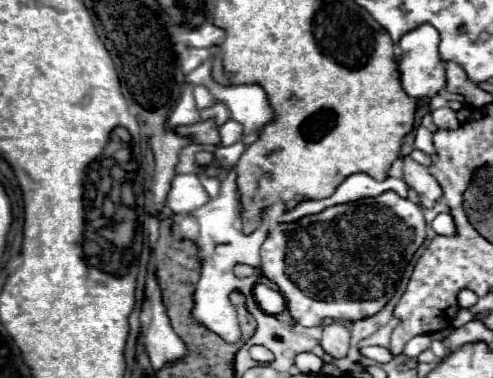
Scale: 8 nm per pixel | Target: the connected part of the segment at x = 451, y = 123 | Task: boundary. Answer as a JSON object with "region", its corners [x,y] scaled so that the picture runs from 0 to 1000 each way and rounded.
{"region":[[[890,283],[874,304],[878,304],[888,341],[927,341],[931,336],[931,320],[923,310],[923,294],[911,288],[911,283]]]}

